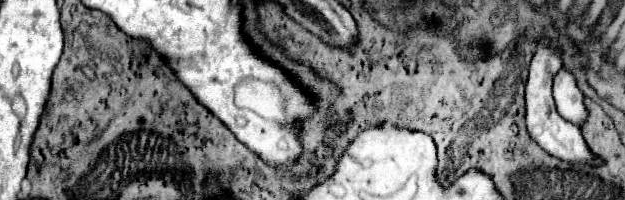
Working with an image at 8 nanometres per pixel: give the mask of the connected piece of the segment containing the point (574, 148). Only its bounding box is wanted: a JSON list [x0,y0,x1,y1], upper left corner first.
[525,43,603,167]

